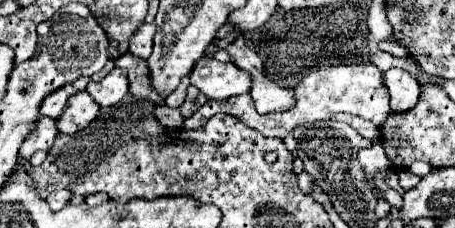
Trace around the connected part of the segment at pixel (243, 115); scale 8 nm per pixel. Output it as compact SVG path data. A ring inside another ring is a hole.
M371 62L321 66L315 72L309 72L299 82L299 86L295 88L295 98L297 98L297 104L291 110L271 112L271 114L259 114L255 110L255 104L253 104L251 96L233 96L229 100L223 100L221 104L223 104L225 114L239 118L243 124L259 130L265 136L277 136L277 138L285 138L299 124L329 120L337 112L349 112L349 114L367 118L375 126L381 126L385 122L385 116L391 112L390 95L384 85L383 74Z

